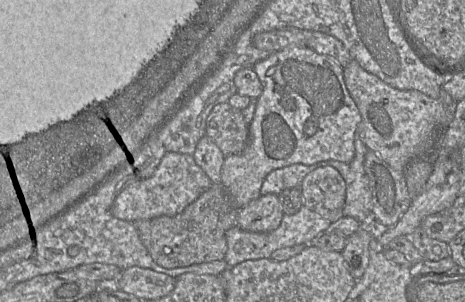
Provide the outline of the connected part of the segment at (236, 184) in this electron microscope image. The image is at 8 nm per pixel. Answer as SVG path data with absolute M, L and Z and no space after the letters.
M288 46L256 63L253 70L261 81L263 92L257 99L255 114L249 124L248 144L243 152L225 156L221 169L221 184L237 209L261 196L264 179L277 168L327 160L352 161L354 136L361 122L358 107L345 85L344 68L331 56L319 54L309 47Z

